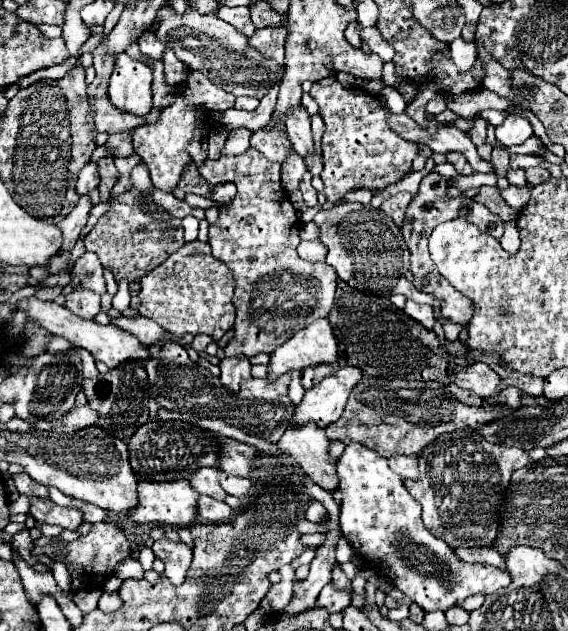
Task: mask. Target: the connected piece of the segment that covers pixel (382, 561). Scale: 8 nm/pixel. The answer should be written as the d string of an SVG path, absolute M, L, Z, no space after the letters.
M351 443L339 457L337 475L339 475L339 491L343 493L341 515L339 515L343 537L349 541L349 545L357 551L357 555L365 563L371 563L379 575L387 577L399 591L403 591L413 603L417 603L425 611L435 611L435 609L447 611L455 605L461 605L467 597L479 593L489 595L511 583L509 573L495 567L465 563L455 555L455 551L443 539L437 539L433 533L429 533L421 521L421 505L409 495L401 477L389 469L385 457L377 455L375 451L367 449L361 443Z

